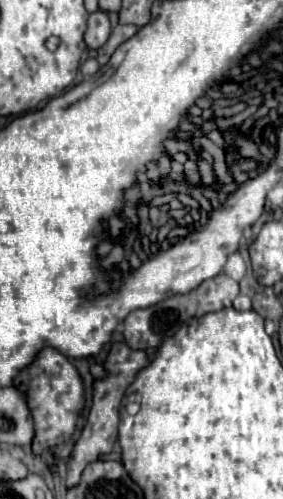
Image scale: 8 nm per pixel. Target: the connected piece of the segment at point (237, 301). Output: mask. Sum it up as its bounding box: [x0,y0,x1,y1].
[231,285,255,311]

